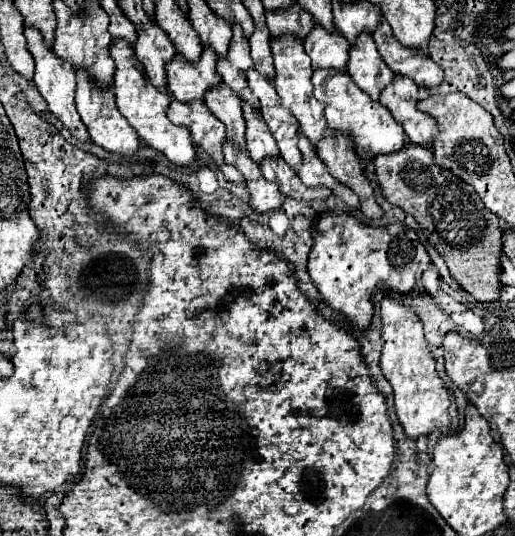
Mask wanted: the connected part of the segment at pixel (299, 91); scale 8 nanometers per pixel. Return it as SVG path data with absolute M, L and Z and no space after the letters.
M284 35L282 39L272 39L272 55L274 55L274 67L276 67L276 77L274 77L274 87L278 91L278 97L282 99L282 105L294 115L294 119L300 125L300 131L312 141L318 143L324 137L326 129L326 119L322 115L322 105L314 99L314 87L312 87L312 67L310 67L310 57L304 51L304 45L296 41L292 35Z

